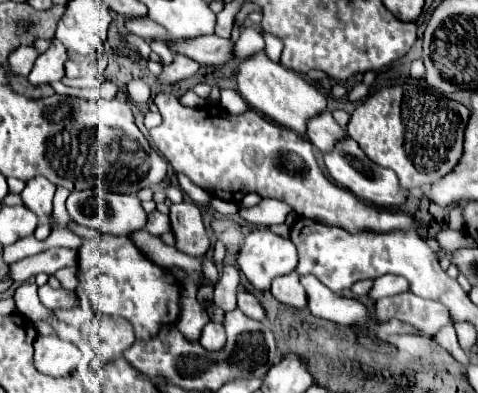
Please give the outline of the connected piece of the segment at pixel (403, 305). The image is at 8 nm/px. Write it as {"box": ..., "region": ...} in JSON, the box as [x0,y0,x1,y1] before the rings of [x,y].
{"box":[374,291,446,337],"region":[[[412,291],[398,293],[394,297],[386,297],[376,301],[374,305],[374,323],[388,323],[390,319],[398,319],[402,323],[412,325],[420,333],[434,337],[440,327],[446,325],[446,307],[440,303],[422,299]]]}

